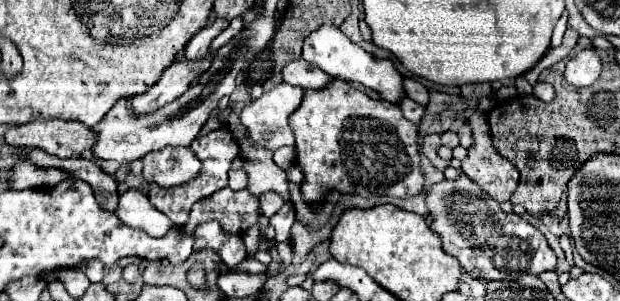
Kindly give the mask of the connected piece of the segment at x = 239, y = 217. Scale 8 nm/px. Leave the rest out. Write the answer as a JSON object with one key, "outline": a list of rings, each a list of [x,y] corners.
{"outline":[[[225,187],[201,201],[197,201],[191,209],[191,217],[189,217],[189,223],[183,227],[185,233],[193,233],[195,227],[199,223],[205,223],[205,221],[219,221],[223,225],[223,229],[227,233],[235,233],[235,235],[243,235],[259,217],[259,197],[255,197],[249,189],[241,189],[241,191],[233,191],[231,187]]]}

